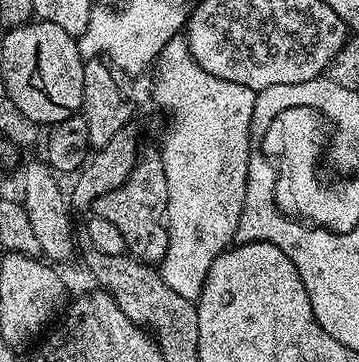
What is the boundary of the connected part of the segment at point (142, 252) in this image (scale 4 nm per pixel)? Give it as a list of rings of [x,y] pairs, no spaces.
[[[161,153],[145,154],[137,159],[134,171],[124,184],[96,199],[92,210],[95,215],[116,224],[116,228],[123,234],[125,249],[133,257],[142,262],[158,264],[168,252],[170,239],[166,227],[168,180],[164,176],[164,160]]]

